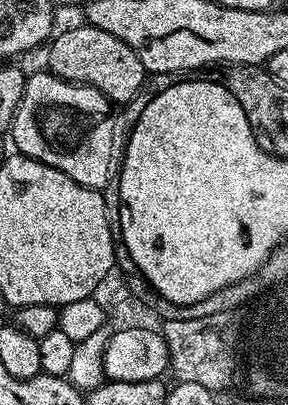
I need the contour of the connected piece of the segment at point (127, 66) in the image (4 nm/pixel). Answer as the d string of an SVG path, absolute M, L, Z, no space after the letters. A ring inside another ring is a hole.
M87 23L79 24L73 29L64 29L61 33L59 30L51 38L47 46L47 72L67 81L77 81L79 85L94 87L113 103L125 103L133 99L139 89L146 85L142 59L138 59L138 55L134 55L134 51L130 51L130 47L122 43L122 39L114 39L110 31L102 31Z

